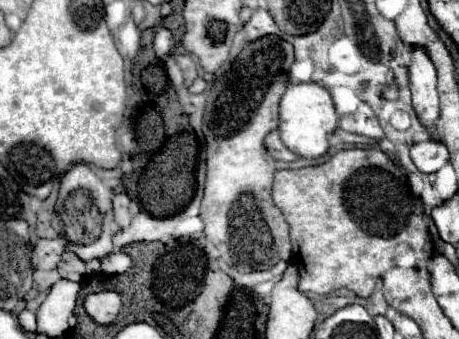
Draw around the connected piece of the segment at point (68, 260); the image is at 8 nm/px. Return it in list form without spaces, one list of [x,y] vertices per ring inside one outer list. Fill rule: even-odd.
[[[65,251],[59,265],[57,265],[59,273],[63,279],[71,279],[71,281],[81,281],[85,277],[85,263],[71,251]]]

